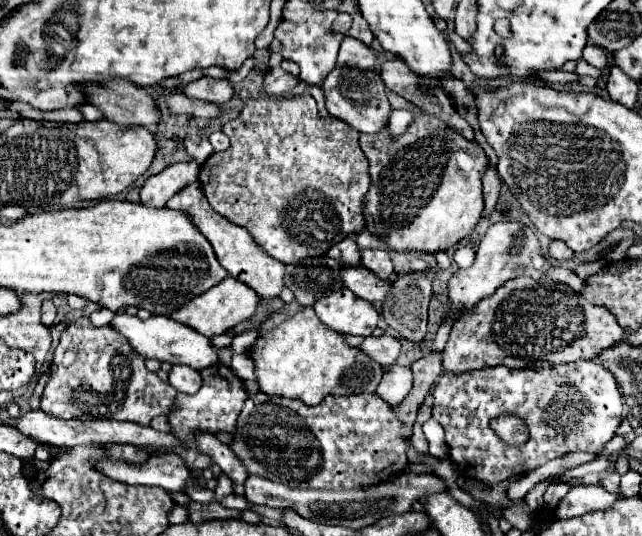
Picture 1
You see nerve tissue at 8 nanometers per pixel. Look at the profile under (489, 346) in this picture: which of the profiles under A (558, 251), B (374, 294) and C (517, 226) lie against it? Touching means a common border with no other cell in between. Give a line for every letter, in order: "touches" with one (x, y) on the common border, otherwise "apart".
A: apart
B: apart
C: touches (520, 276)

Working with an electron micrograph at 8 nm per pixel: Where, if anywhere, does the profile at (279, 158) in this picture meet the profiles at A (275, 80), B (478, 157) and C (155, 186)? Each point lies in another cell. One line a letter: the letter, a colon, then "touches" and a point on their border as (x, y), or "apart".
A: touches (276, 97)
B: touches (369, 176)
C: touches (199, 174)

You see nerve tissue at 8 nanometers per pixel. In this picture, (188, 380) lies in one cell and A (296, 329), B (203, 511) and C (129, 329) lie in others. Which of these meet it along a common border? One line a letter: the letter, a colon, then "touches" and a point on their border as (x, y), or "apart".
A: apart
B: apart
C: touches (188, 366)

